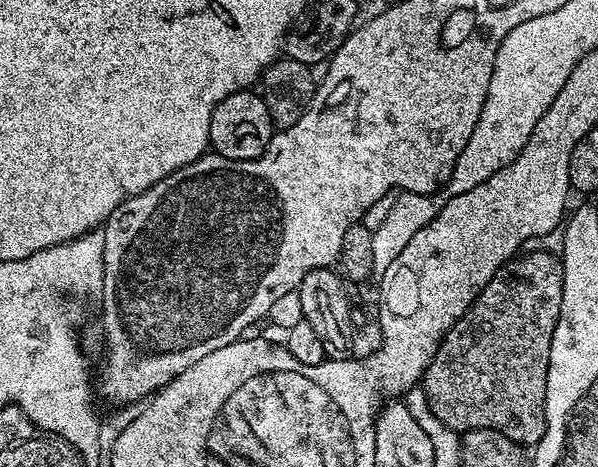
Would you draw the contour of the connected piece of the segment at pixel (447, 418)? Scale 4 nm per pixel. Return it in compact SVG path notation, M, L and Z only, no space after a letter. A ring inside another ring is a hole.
M527 252L517 255L507 264L503 264L494 274L494 278L490 278L490 282L486 282L486 286L480 291L475 302L468 307L464 317L444 336L434 358L428 363L427 370L424 371L422 387L430 402L430 410L434 410L438 422L442 422L448 428L453 428L457 434L479 428L489 428L506 434L506 438L510 438L515 444L521 446L535 446L542 438L542 434L546 434L546 374L550 366L550 342L554 342L554 326L558 322L558 314L562 306L564 265L557 253L555 256L552 252Z

